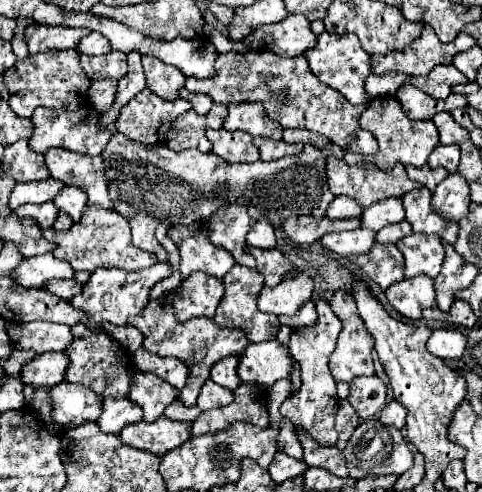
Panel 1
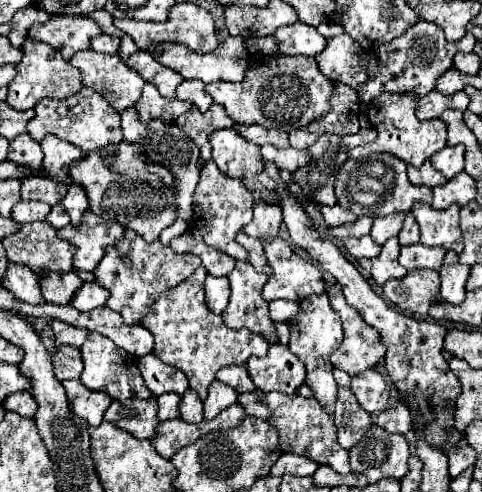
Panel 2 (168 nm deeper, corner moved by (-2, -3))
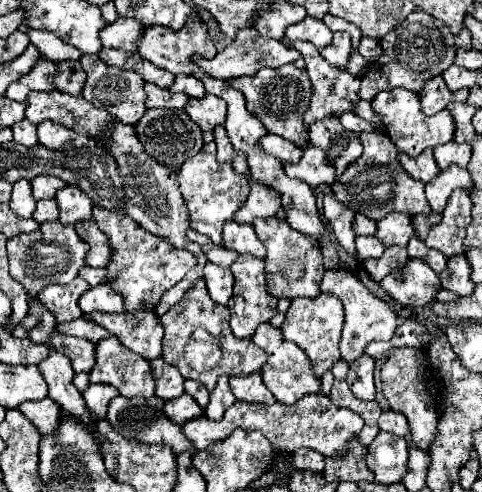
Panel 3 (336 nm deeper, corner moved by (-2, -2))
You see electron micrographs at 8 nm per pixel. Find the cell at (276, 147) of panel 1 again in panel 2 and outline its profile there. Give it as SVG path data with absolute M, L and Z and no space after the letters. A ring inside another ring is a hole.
M264 145L262 147L262 157L266 161L272 161L276 163L278 169L284 169L284 171L296 171L298 167L306 165L312 155L308 151L300 151L300 149L294 149L294 147L288 147L288 149L276 149L274 145Z

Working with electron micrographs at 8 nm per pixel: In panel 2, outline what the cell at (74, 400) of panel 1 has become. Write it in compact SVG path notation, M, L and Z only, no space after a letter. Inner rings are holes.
M78 379L64 381L62 385L64 385L66 395L68 395L70 411L76 417L88 421L88 425L92 425L92 427L100 425L102 415L108 409L108 405L112 403L112 399L106 397L106 393L94 393L94 391L86 389Z

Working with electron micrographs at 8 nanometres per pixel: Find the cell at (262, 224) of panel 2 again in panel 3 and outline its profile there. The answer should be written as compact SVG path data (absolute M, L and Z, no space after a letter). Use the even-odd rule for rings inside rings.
M250 174L246 178L248 178L248 184L250 184L250 194L244 200L244 204L240 206L240 210L234 214L234 220L252 224L252 220L258 218L258 216L266 216L266 218L276 216L280 206L282 206L280 194L276 190L252 180Z

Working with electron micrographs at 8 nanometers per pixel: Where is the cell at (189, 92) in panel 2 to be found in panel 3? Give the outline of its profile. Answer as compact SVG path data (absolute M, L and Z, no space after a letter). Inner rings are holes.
M178 74L176 80L174 80L174 84L168 90L170 92L184 92L184 94L188 94L192 98L202 98L206 94L204 84L198 78L186 76L186 74Z

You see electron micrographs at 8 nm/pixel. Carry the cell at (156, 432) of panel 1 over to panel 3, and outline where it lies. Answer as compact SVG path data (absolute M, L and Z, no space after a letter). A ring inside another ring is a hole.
M310 394L310 396L304 396L302 400L298 400L292 406L278 404L278 402L272 404L272 406L236 402L228 408L228 412L222 420L214 422L214 420L208 420L208 418L202 416L200 420L186 422L182 426L182 432L188 436L188 440L192 440L196 444L198 450L202 450L212 442L224 440L236 428L260 430L270 440L274 450L294 452L300 446L306 446L306 448L312 448L312 450L316 450L324 456L336 456L338 452L342 452L342 444L346 444L346 440L350 440L350 436L354 436L362 430L362 418L358 414L350 412L350 410L334 408L334 404L330 404L328 396Z

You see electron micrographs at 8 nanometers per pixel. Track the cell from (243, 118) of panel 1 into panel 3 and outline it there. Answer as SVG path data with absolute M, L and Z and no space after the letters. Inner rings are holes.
M268 134L262 138L262 148L264 152L270 152L272 156L280 158L282 162L300 162L302 158L302 148L298 148L296 144L290 144L290 140L282 138L282 136L274 136L274 134Z

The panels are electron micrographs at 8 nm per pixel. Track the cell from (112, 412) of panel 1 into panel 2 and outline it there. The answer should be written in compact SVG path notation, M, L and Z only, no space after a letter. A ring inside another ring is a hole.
M126 399L112 401L112 405L104 413L104 421L114 423L116 427L128 431L134 437L150 439L156 433L158 421L158 405L156 399Z

